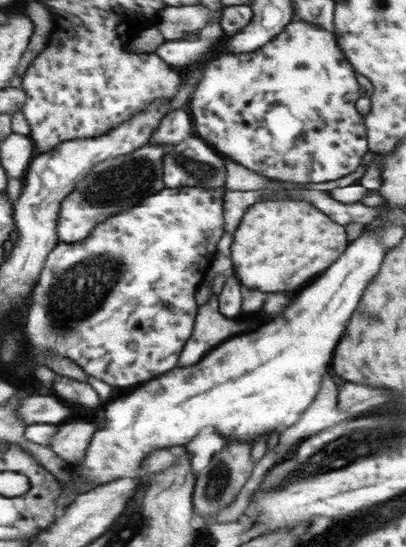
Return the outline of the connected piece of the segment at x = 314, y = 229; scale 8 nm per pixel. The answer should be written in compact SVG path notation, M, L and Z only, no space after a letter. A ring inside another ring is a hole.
M263 200L253 204L243 222L236 230L231 244L231 258L233 260L236 275L243 282L243 286L251 290L261 292L283 292L283 290L295 290L315 280L315 276L322 275L350 245L349 233L346 226L333 222L327 214L323 214L319 208L315 208L311 202L303 200Z

